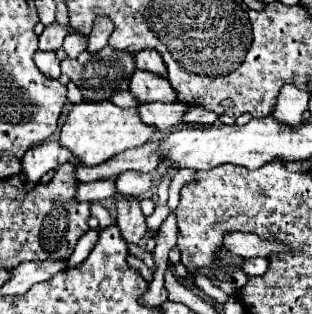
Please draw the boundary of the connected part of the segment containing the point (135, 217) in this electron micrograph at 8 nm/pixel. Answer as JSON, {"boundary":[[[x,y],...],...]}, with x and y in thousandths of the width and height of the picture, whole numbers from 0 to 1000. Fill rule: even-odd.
{"boundary":[[[439,637],[420,643],[375,643],[375,720],[388,732],[388,752],[407,777],[446,777],[458,745],[471,739],[465,688],[446,662]]]}

